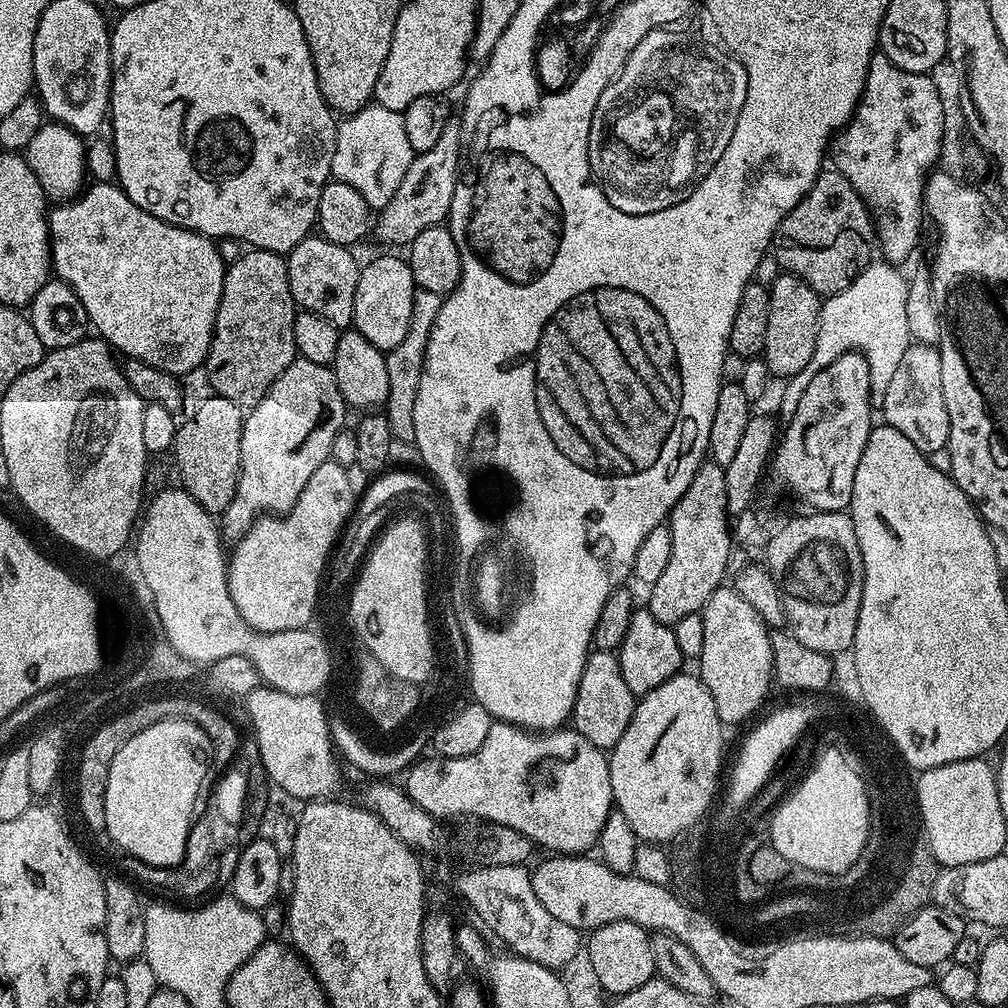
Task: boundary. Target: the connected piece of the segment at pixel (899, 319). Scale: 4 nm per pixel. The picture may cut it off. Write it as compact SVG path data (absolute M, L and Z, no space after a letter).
M887 262L868 264L838 294L827 297L820 305L818 318L818 342L814 346L814 355L810 362L798 374L787 381L784 393L780 396L780 412L784 420L791 422L798 406L802 403L802 393L817 374L822 374L826 366L830 366L847 352L861 352L870 366L870 399L873 409L883 409L886 390L894 378L894 370L898 370L898 362L902 362L902 354L906 354L910 343L908 323L906 322L906 294L908 280L900 273L899 267Z

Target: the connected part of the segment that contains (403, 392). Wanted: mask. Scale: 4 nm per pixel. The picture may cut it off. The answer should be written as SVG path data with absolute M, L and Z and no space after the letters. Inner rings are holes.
M416 289L414 310L410 310L410 330L398 346L387 349L386 375L390 381L390 394L386 405L388 425L393 441L414 441L414 402L418 399L418 386L422 382L422 370L426 362L426 346L430 342L430 330L434 330L434 318L442 310L444 297L434 294L434 290Z

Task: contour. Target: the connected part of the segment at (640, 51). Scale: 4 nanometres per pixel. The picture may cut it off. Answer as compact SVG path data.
M657 26L653 32L646 34L642 42L630 54L630 58L624 63L624 69L616 75L610 86L602 90L602 98L598 98L598 106L592 115L590 122L590 134L588 135L588 165L592 171L592 180L599 184L600 189L606 194L606 198L618 210L622 210L631 216L650 214L658 210L666 210L694 194L696 185L710 174L710 170L722 158L722 150L730 146L730 138L734 138L734 126L738 126L738 114L742 114L742 102L746 102L746 70L738 62L720 58L716 44L707 39L695 40L692 36L683 36L680 32L671 32L671 27Z

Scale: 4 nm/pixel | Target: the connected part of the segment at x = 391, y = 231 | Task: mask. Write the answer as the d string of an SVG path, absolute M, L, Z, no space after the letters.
M450 122L433 148L414 156L394 198L379 209L374 220L374 236L376 232L377 238L384 244L407 246L414 238L418 238L418 234L422 234L422 230L435 224L444 224L448 219L461 167L462 128L459 123Z

